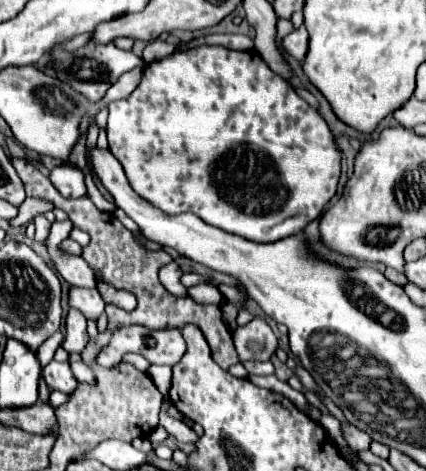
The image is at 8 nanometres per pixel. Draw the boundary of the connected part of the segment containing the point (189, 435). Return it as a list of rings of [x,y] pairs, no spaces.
[[[164,400],[162,402],[162,408],[160,408],[160,426],[164,426],[168,430],[168,434],[176,436],[180,442],[196,442],[198,436],[192,432],[192,428],[182,422],[182,420],[176,420],[168,414],[168,408],[172,406],[170,400]]]

